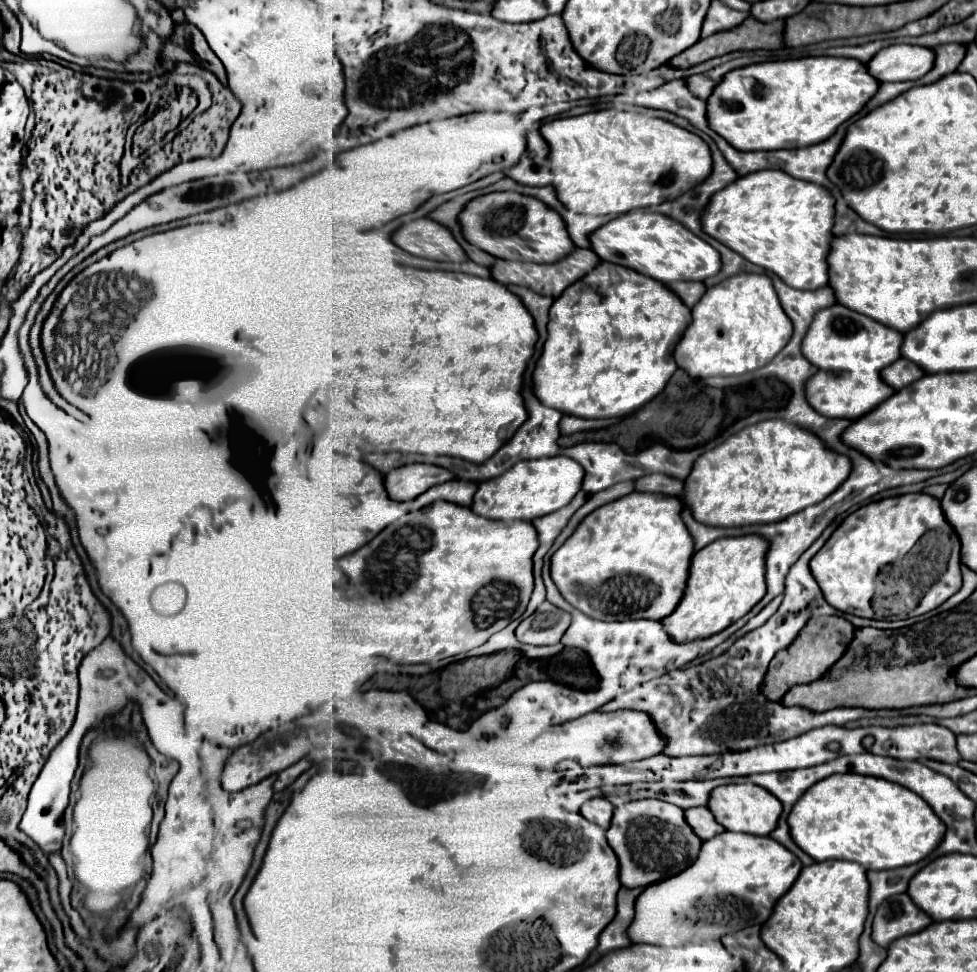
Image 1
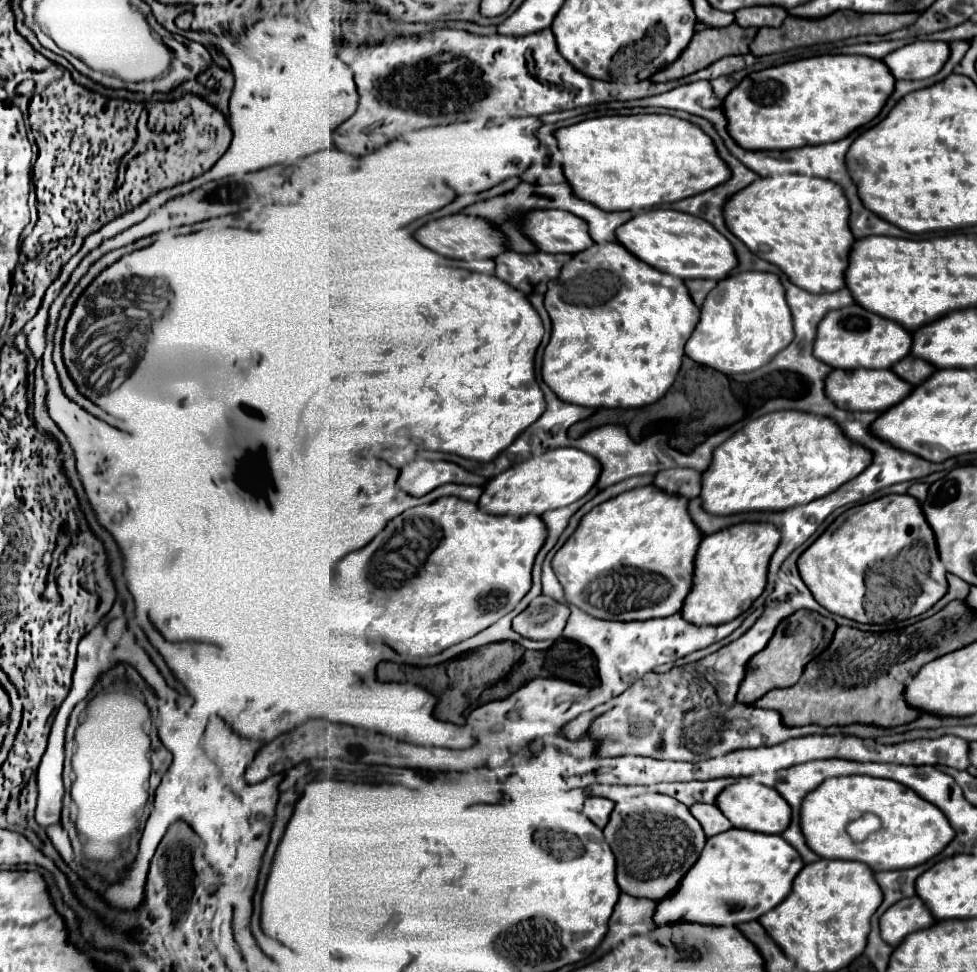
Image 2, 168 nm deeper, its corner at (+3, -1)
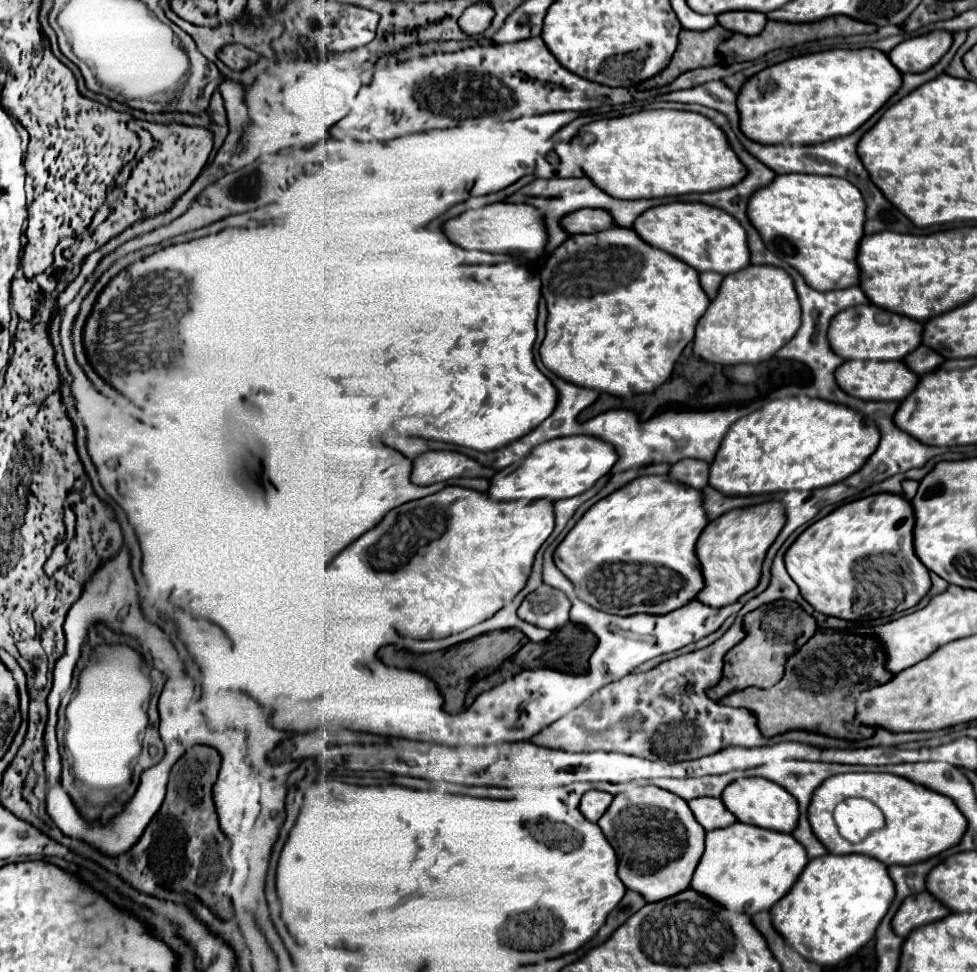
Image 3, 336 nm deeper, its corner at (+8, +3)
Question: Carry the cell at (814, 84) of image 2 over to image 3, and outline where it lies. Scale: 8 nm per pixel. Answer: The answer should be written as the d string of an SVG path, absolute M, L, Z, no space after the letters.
M832 49L772 65L746 81L738 93L740 129L758 143L822 143L834 137L844 137L864 125L902 85L902 73L896 71L892 61L880 49Z

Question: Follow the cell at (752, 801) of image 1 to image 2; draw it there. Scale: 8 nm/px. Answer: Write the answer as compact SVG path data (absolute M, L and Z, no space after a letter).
M739 781L725 787L725 791L721 791L721 795L717 797L715 805L735 829L749 829L757 833L781 833L791 821L791 807L785 803L785 799L781 799L781 795L777 795L777 791L773 791L771 787L753 781Z

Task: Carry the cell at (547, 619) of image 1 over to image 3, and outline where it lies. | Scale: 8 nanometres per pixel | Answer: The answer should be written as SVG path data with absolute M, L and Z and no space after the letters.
M540 585L536 591L526 595L522 605L518 607L518 617L542 629L554 631L568 623L568 611L570 601L562 591Z

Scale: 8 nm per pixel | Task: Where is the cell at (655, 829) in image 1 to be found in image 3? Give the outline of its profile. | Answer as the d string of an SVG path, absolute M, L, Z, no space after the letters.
M654 785L618 793L598 821L618 855L618 877L648 903L662 901L690 887L692 873L704 853L704 827L694 819L688 803Z

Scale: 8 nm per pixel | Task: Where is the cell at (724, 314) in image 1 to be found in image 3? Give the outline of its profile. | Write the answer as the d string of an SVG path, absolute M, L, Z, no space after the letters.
M748 265L724 277L716 299L698 321L694 351L712 363L738 365L770 359L800 327L800 303L792 277L774 265Z

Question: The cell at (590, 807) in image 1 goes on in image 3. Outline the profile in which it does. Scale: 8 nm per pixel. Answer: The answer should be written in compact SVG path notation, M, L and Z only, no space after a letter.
M588 791L588 793L584 793L584 797L580 801L580 811L584 813L584 817L588 821L596 823L606 813L606 809L610 807L610 803L612 803L612 795L610 793Z

